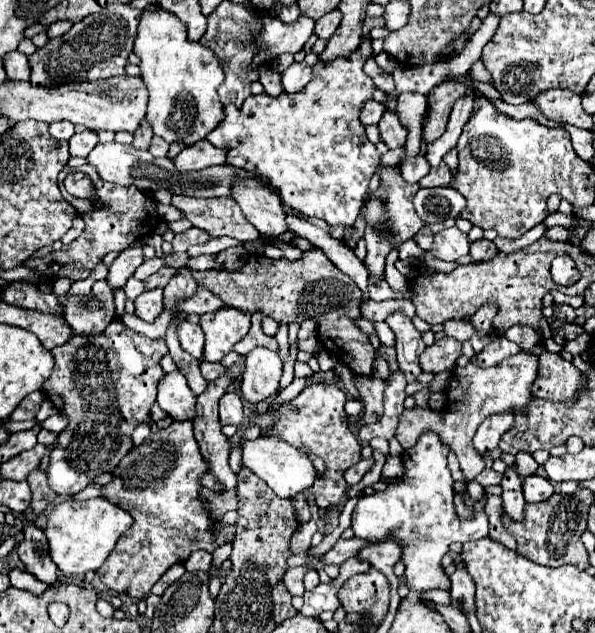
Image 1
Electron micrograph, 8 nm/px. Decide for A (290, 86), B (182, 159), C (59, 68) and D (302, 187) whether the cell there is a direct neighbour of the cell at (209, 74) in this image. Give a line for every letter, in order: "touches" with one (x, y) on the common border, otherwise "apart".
A: apart
B: touches (195, 142)
C: touches (136, 30)
D: touches (219, 122)

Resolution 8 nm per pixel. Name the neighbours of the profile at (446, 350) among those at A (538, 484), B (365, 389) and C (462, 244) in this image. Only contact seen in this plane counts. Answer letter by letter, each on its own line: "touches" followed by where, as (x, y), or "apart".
A: apart
B: apart
C: apart

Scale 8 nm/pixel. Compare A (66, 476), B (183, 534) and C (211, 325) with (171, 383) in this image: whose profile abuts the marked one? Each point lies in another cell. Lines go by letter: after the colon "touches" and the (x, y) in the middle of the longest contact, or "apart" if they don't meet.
A: touches (156, 387)
B: touches (182, 420)
C: apart

